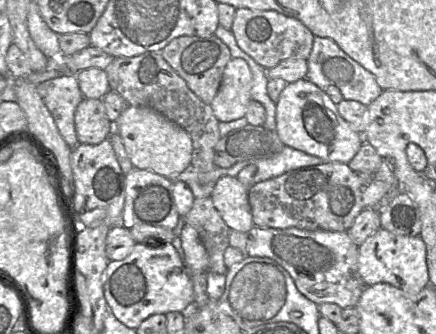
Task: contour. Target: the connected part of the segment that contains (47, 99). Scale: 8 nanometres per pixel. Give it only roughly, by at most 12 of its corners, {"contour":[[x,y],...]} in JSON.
{"contour":[[76,74],[36,85],[61,136],[79,144],[74,115],[84,99]]}

